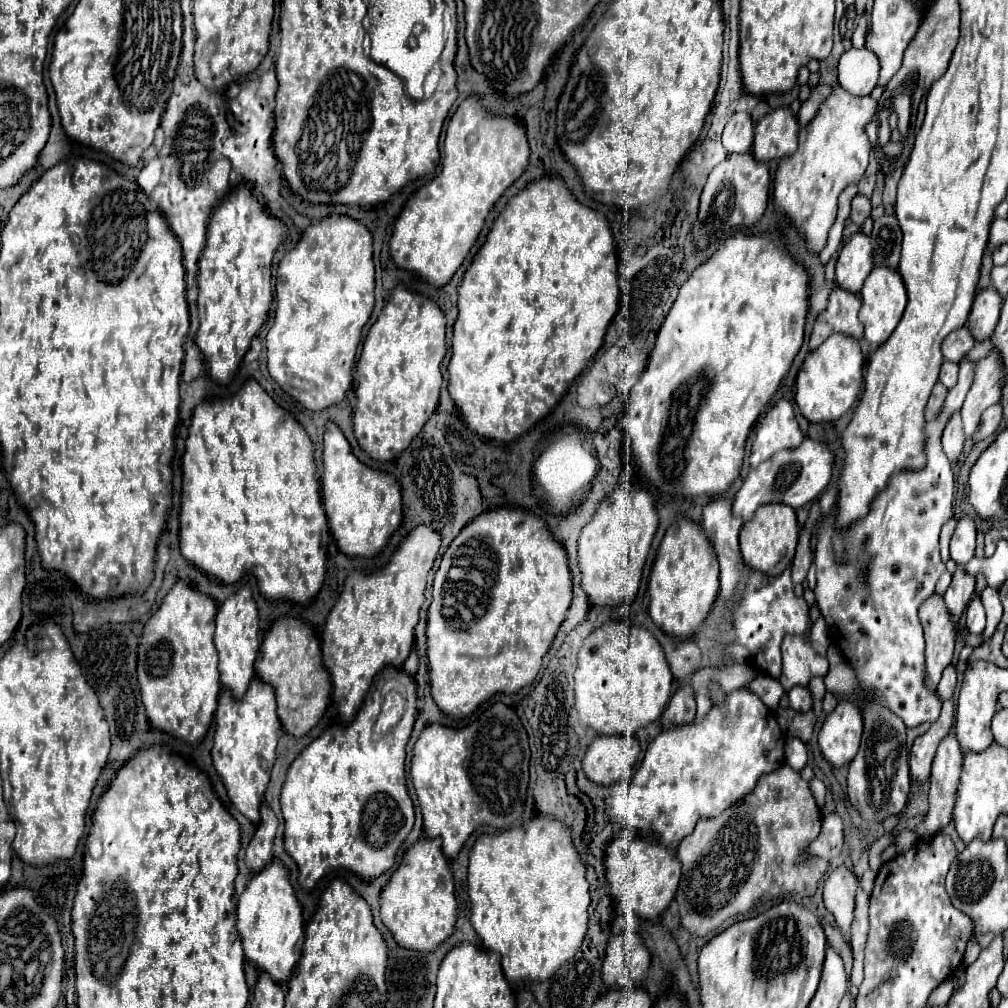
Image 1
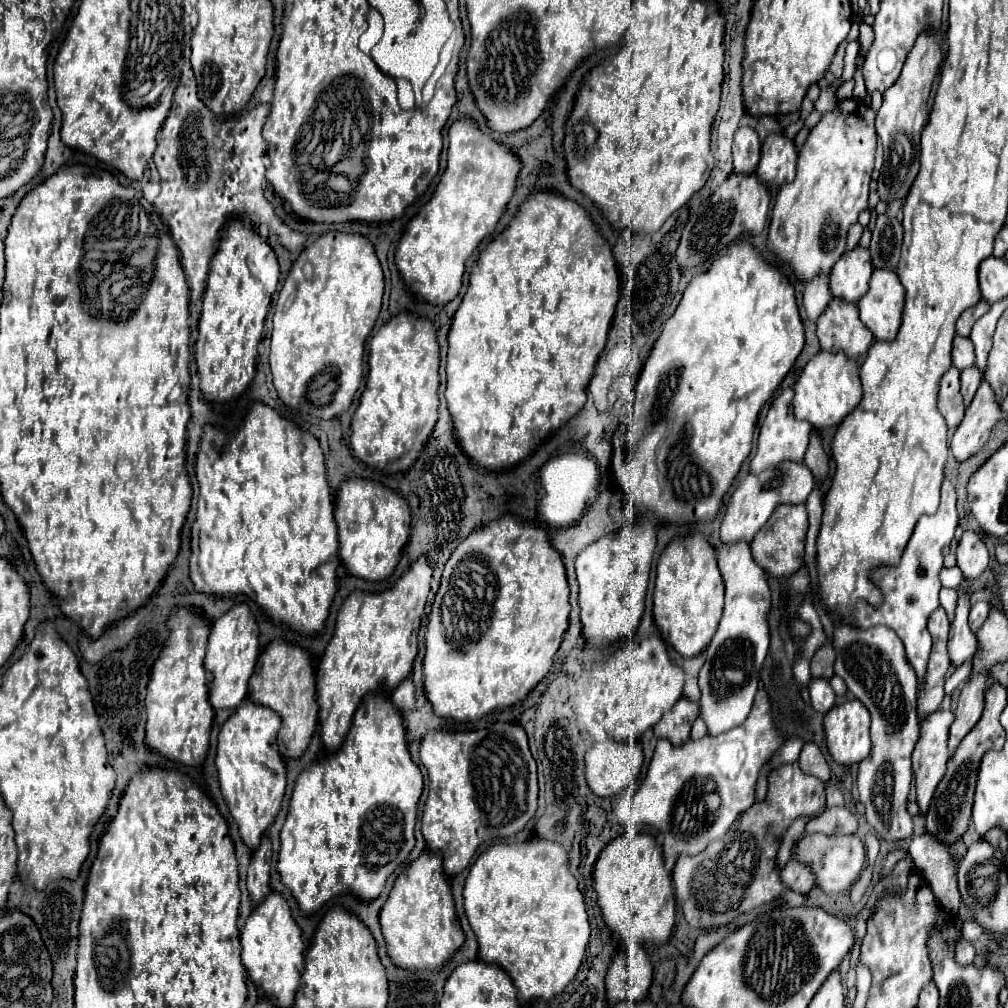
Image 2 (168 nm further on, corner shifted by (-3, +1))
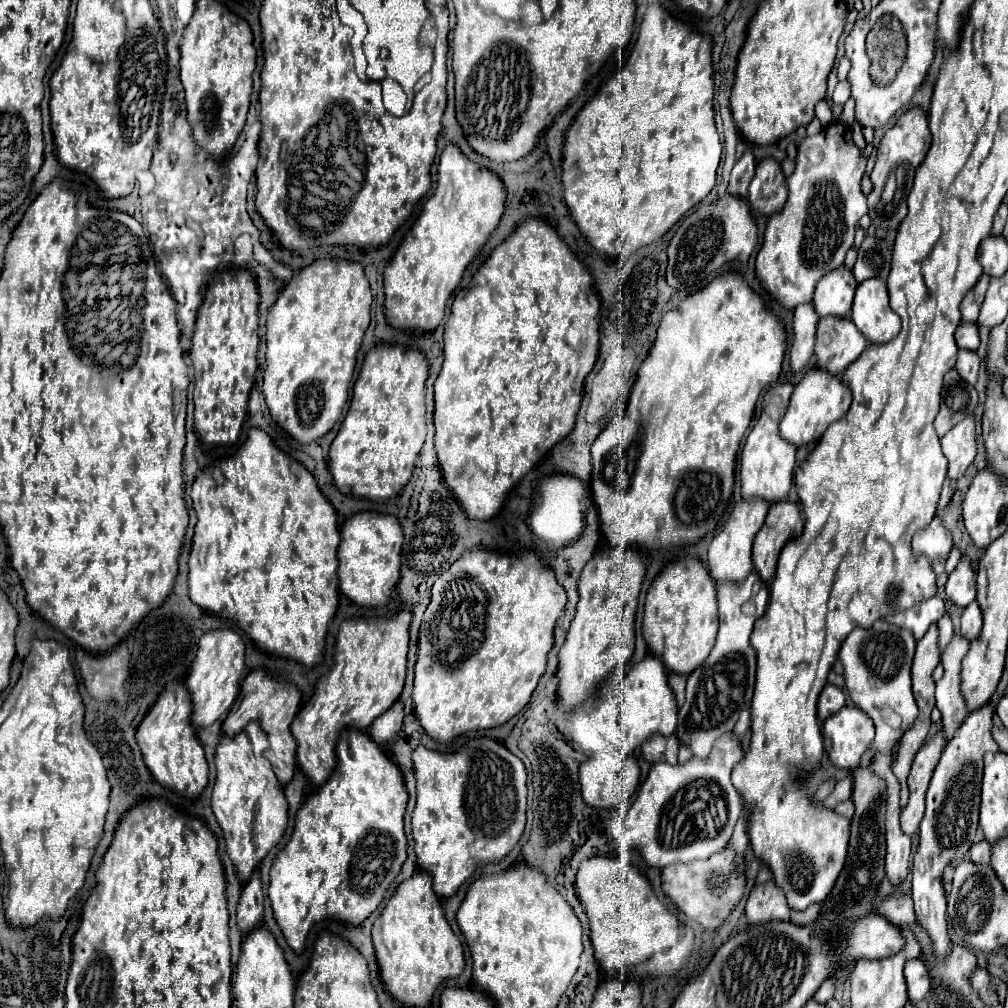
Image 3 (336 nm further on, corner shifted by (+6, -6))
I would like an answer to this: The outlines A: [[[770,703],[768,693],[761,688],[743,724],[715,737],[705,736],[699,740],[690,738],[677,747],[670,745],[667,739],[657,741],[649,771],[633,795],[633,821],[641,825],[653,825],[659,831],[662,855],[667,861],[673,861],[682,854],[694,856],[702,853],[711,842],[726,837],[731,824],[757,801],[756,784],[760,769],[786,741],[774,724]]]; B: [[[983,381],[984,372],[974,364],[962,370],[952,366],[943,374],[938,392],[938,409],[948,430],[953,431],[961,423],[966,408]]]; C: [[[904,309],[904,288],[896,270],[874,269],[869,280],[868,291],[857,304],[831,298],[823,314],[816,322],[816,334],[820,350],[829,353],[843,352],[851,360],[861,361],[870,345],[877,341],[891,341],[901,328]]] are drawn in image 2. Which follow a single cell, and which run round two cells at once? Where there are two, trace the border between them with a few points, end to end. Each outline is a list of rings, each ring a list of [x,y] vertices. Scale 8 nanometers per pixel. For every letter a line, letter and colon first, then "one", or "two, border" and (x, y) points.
A: one
B: two, border (960, 370), (959, 389), (963, 397), (963, 404), (966, 407)
C: two, border (857, 304), (860, 321), (873, 337)

